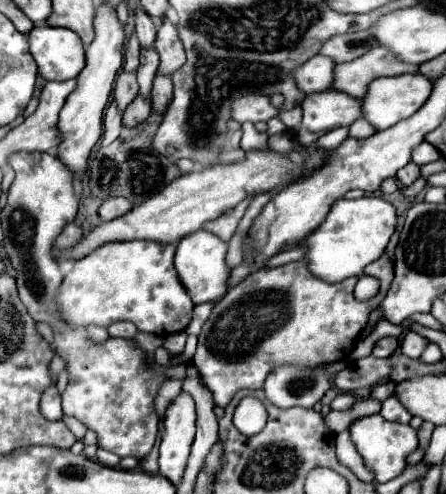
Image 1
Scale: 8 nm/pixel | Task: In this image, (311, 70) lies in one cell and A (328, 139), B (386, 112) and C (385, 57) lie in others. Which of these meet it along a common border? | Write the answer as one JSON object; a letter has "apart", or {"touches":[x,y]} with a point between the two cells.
{"A":"apart","B":"apart","C":{"touches":[333,76]}}

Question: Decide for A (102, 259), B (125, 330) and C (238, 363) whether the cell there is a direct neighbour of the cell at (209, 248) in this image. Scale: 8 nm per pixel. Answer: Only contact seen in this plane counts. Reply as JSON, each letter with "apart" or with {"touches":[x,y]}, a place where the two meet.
{"A":{"touches":[179,278]},"B":"apart","C":{"touches":[223,296]}}

